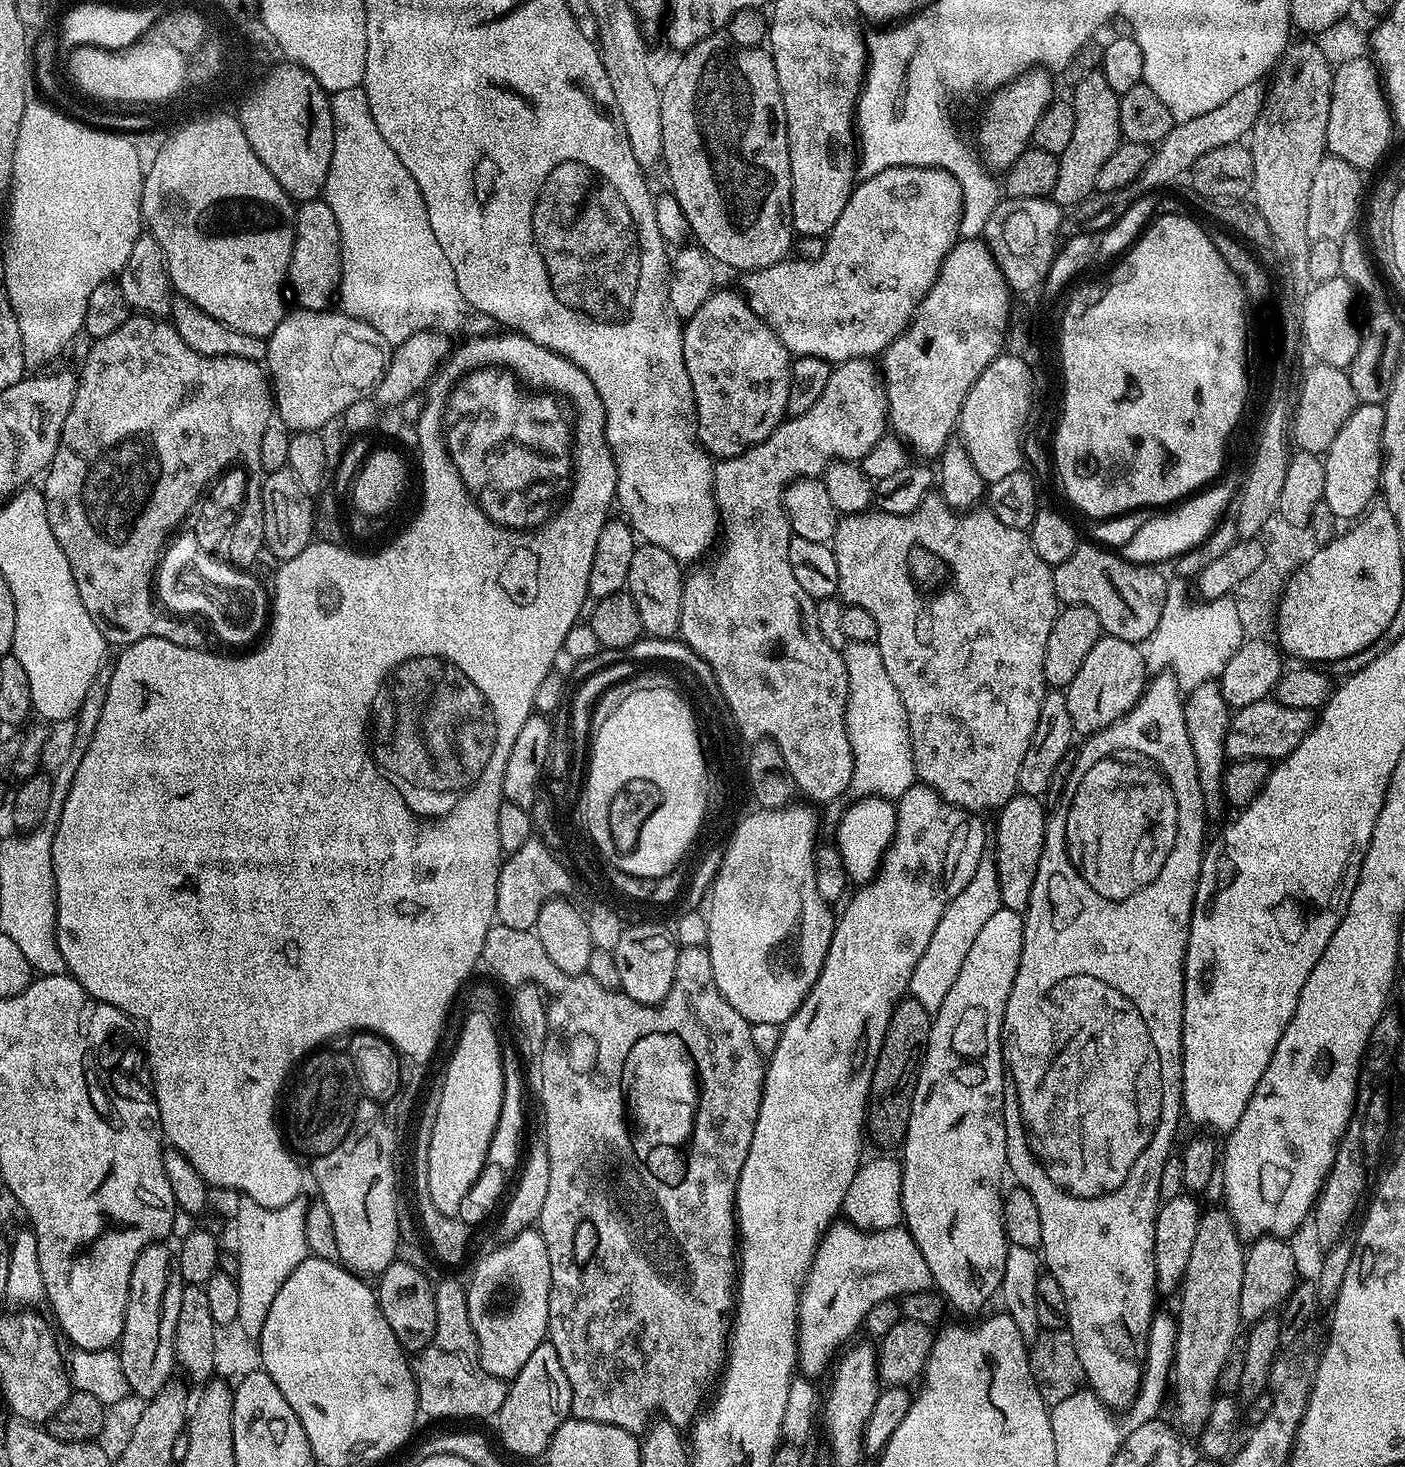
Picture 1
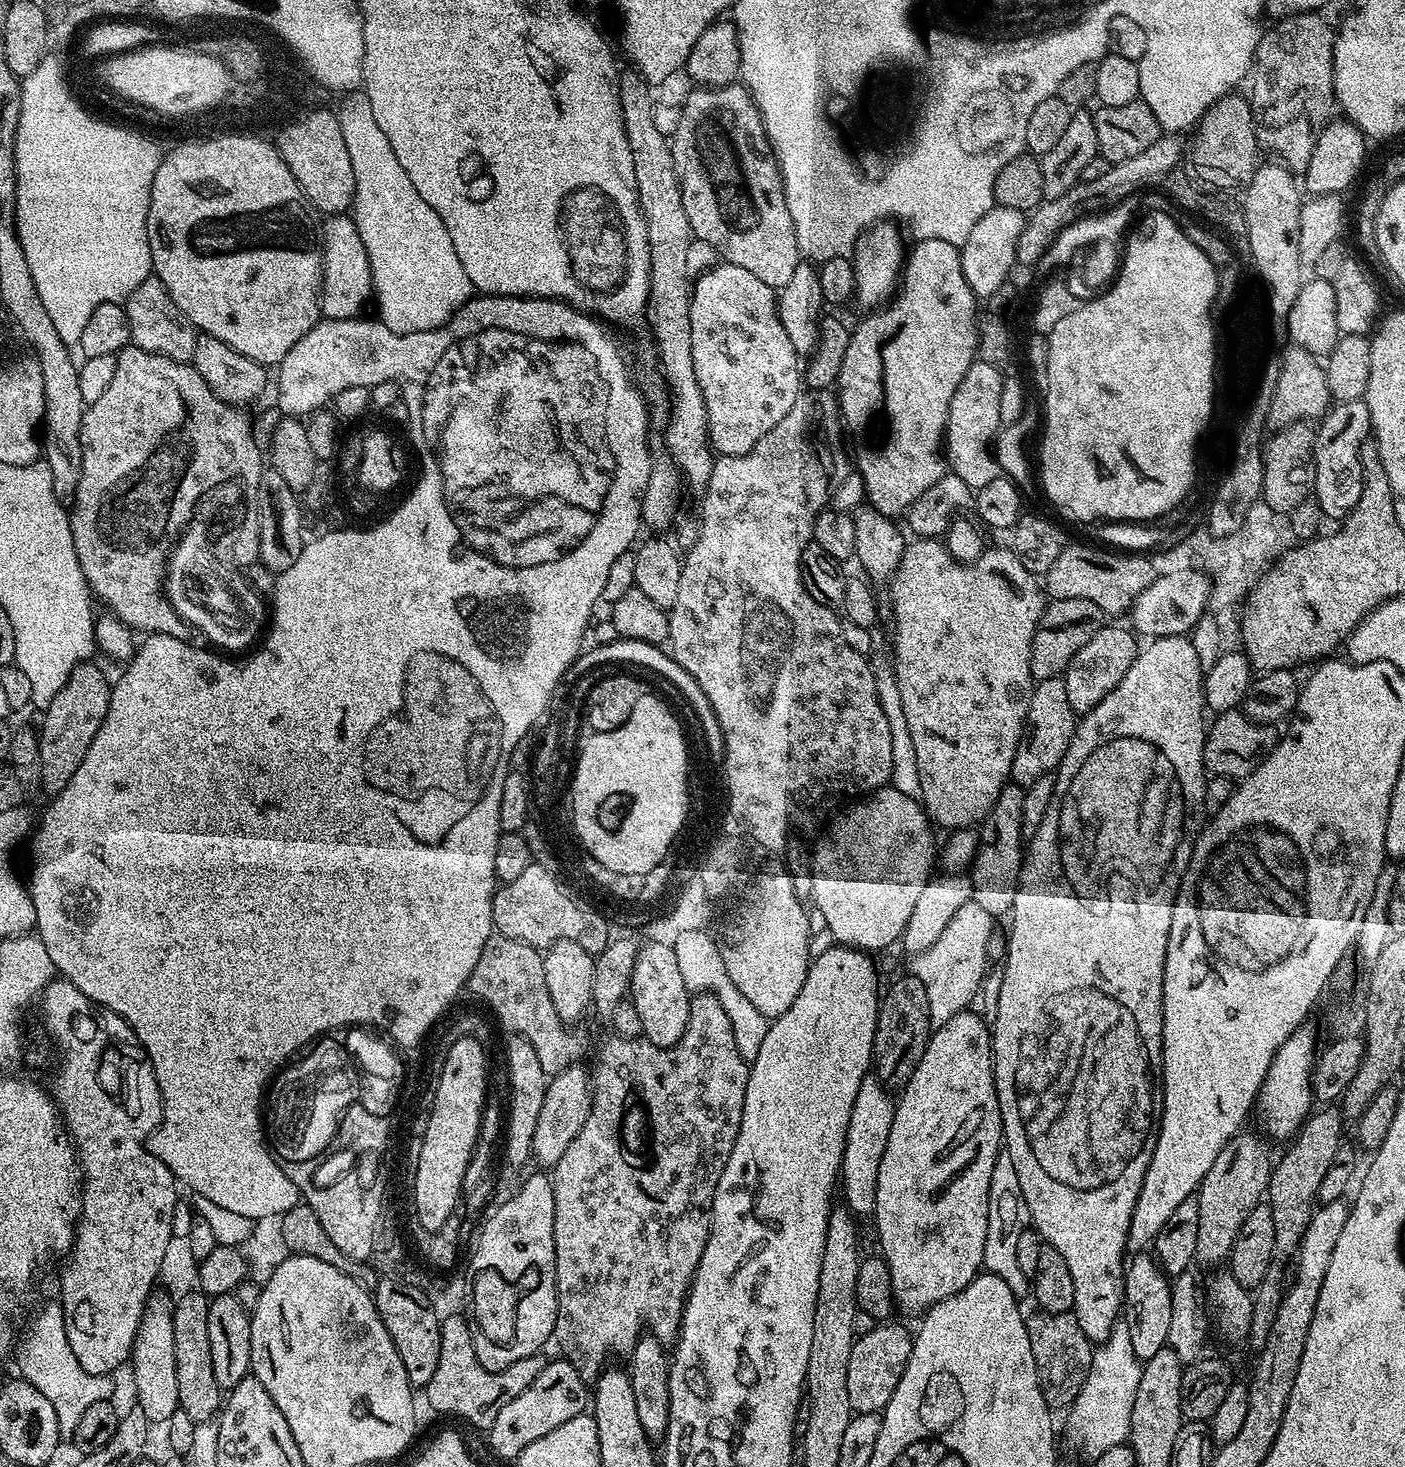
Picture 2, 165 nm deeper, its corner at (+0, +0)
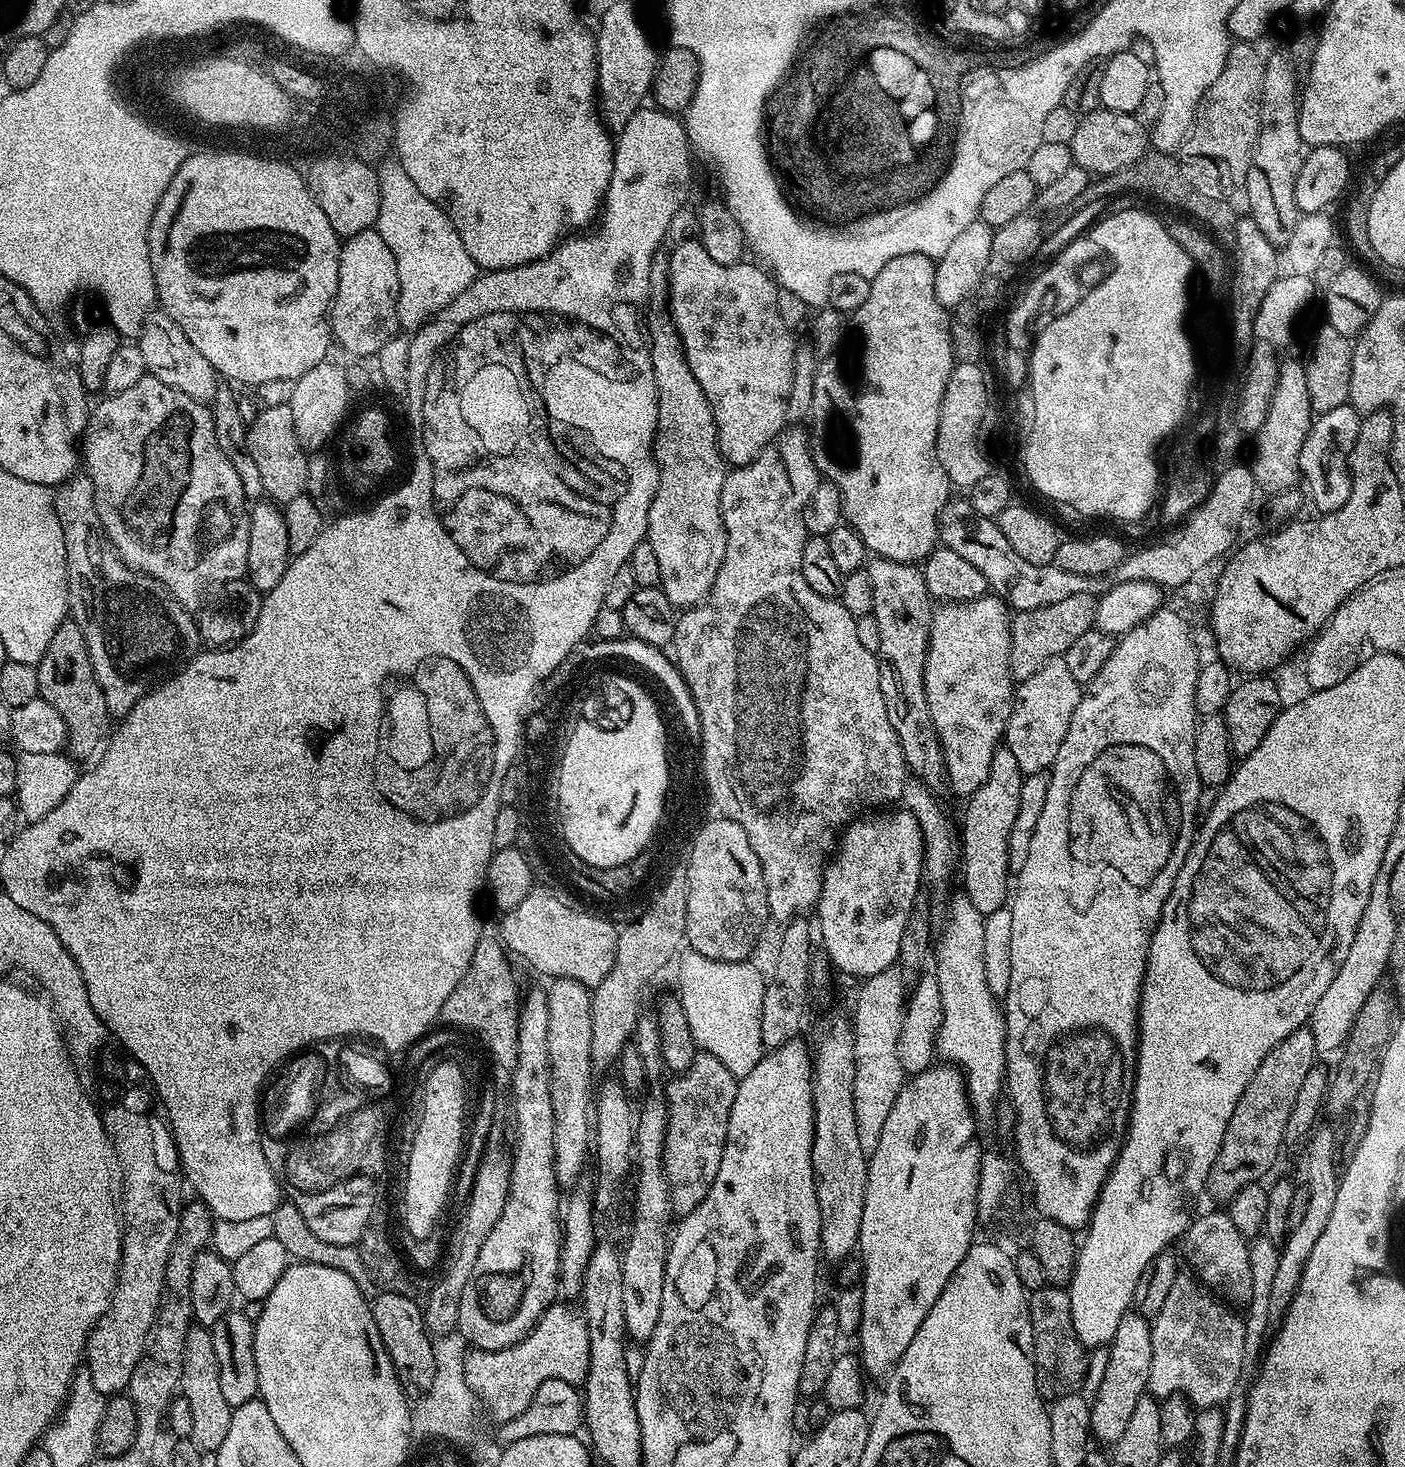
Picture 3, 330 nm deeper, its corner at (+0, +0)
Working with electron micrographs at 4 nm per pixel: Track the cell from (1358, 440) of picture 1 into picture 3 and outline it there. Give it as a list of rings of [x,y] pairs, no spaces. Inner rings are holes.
[[[1351,403],[1338,406],[1334,410],[1326,410],[1313,419],[1306,434],[1306,442],[1302,442],[1300,455],[1302,484],[1310,497],[1310,504],[1317,508],[1315,510],[1317,513],[1338,510],[1346,506],[1346,498],[1350,498],[1352,489],[1350,457],[1354,438],[1358,438],[1361,419],[1361,413],[1357,412]]]

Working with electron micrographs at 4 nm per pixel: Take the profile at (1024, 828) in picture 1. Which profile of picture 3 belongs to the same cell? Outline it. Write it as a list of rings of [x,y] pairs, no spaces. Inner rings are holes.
[[[1007,746],[996,749],[994,762],[990,762],[990,772],[986,780],[982,782],[978,790],[974,790],[972,796],[967,797],[964,808],[964,825],[958,828],[958,852],[964,855],[964,888],[963,895],[974,902],[974,910],[978,910],[983,916],[994,914],[994,910],[1005,907],[1010,900],[1010,873],[1008,870],[1008,859],[1006,850],[1008,849],[1008,839],[1010,830],[1014,827],[1014,818],[1018,814],[1018,793],[1022,790],[1024,781],[1022,770],[1018,770],[1018,762],[1014,759],[1014,754],[1010,754]]]

